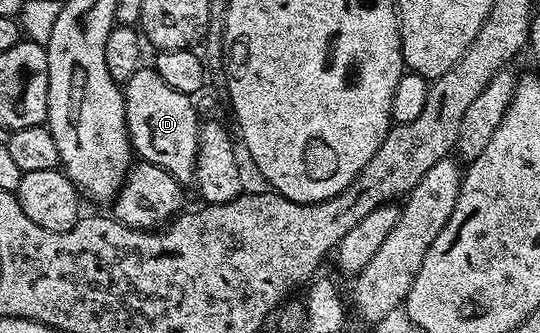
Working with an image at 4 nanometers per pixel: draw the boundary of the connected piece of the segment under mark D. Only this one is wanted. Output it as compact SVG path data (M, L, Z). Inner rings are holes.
M154 67L137 70L122 86L122 91L127 129L134 152L142 160L169 171L169 175L180 183L194 182L201 116L190 96L173 91L173 87L169 87L169 83L157 75Z

